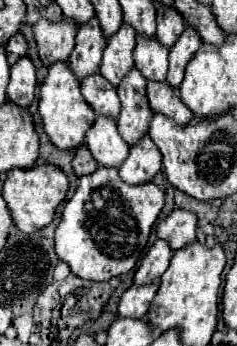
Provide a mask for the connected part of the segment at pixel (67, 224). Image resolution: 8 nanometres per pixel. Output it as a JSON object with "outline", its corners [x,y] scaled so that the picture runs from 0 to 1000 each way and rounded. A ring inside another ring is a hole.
{"outline":[[[409,486],[401,503],[333,514],[308,572],[274,584],[257,642],[232,665],[232,728],[266,757],[291,763],[308,792],[325,792],[359,809],[426,815],[426,809],[460,809],[477,798],[536,792],[595,746],[595,734],[620,711],[637,653],[654,647],[688,590],[696,590],[696,549],[679,538],[662,538],[654,526],[553,538],[553,532],[519,532],[519,520],[502,520],[494,486]]]}

